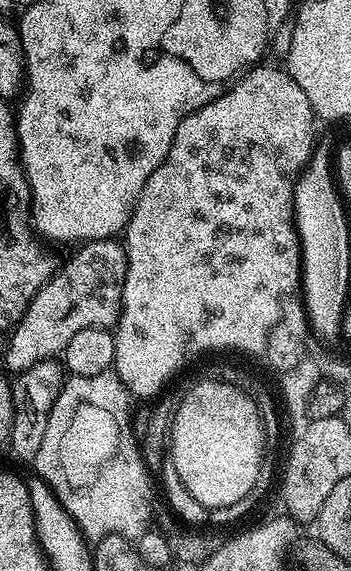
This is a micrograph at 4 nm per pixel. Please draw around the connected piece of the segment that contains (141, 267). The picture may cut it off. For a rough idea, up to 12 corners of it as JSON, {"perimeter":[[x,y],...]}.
{"perimeter":[[255,65],[126,222],[112,370],[150,399],[299,290],[316,116]]}

